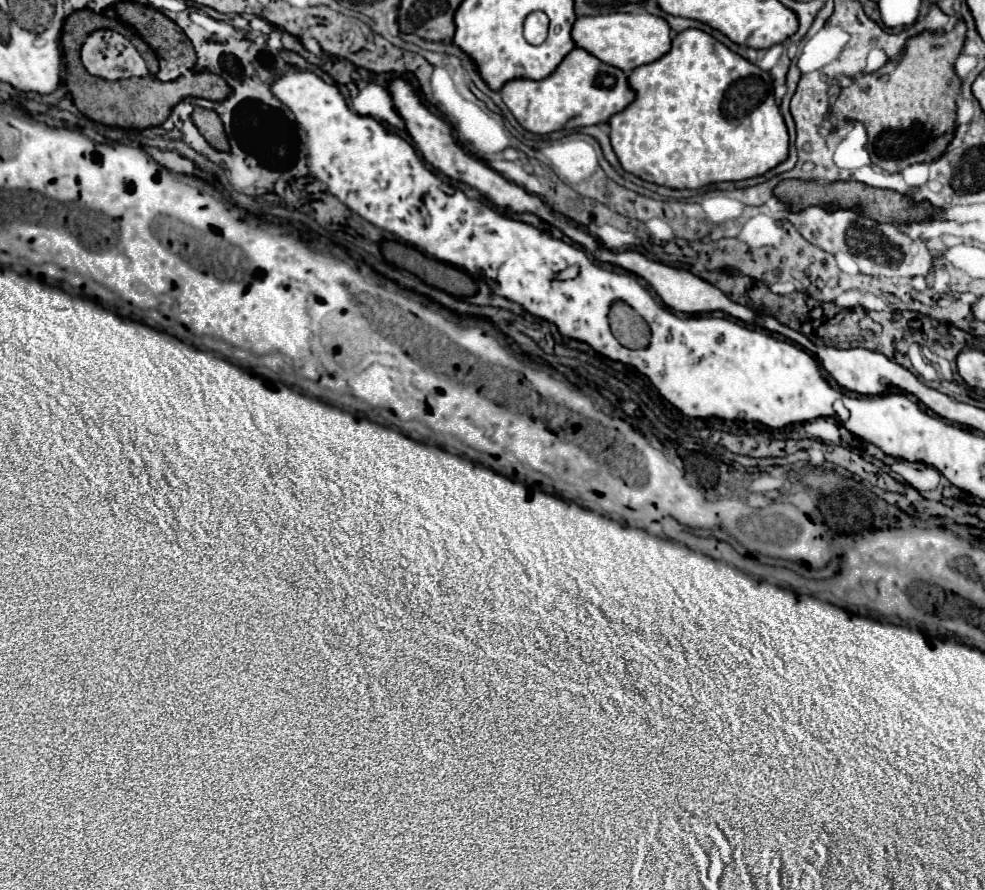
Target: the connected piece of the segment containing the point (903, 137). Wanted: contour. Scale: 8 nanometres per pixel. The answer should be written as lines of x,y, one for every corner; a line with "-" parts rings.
957,22
957,26
951,32
923,32
915,38
909,38
901,54
887,62
883,68
869,72
869,74
859,74
851,86
843,88
839,98
831,106
829,122
835,126
837,122
843,120
855,120
861,122
867,130
867,150
871,156
871,164
879,166
881,170
895,174
901,172
903,168
917,164
917,162
933,162
937,160
947,144
951,142
955,134
955,100
959,96
961,82
955,76
953,64
957,56
961,54
965,42
965,24

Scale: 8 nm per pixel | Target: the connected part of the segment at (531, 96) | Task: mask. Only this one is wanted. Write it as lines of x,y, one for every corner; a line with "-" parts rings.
573,48
563,62
543,80
511,80
501,90
505,106
515,120
533,134
551,134
555,130
593,126
607,122
613,114
621,112
635,98
627,84
627,74
619,68
607,66
589,52

